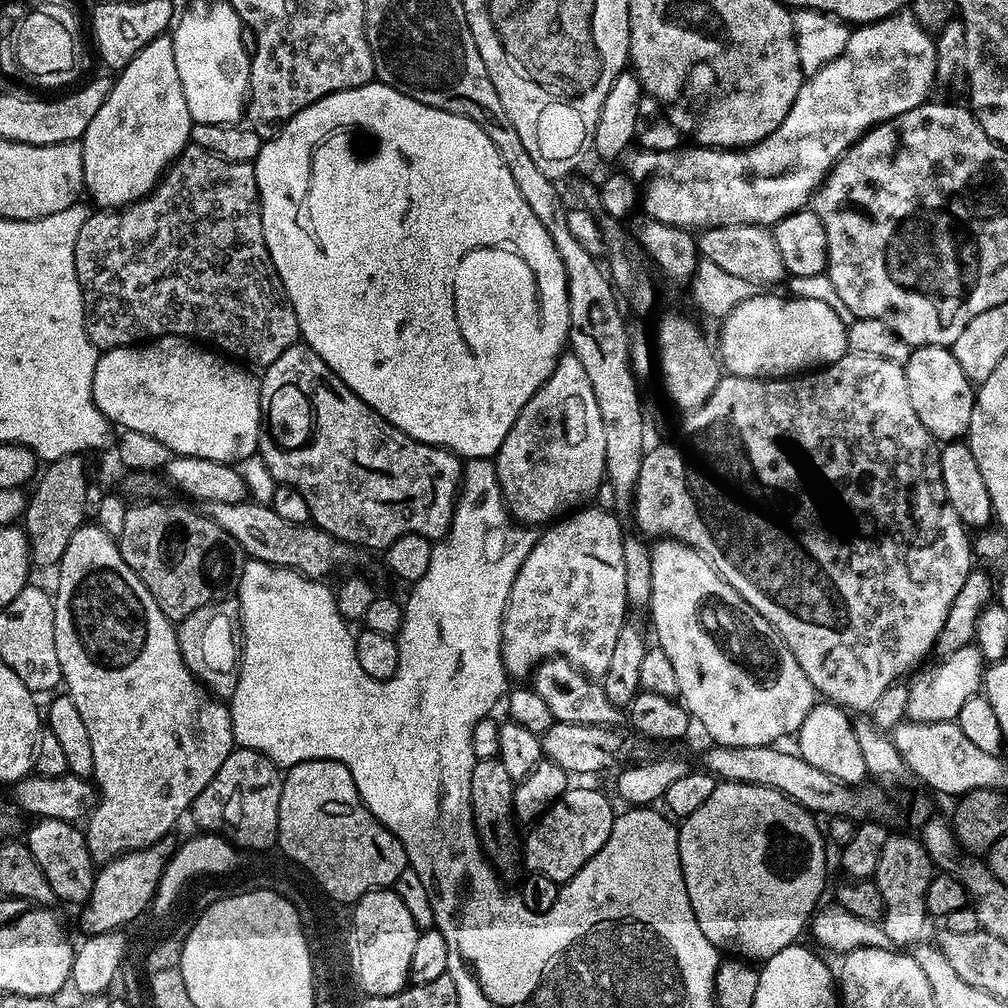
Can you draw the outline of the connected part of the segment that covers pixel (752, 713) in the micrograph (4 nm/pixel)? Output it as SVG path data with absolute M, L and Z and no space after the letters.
M660 538L651 545L652 561L650 562L650 574L652 575L652 603L650 613L652 612L652 628L656 631L655 643L666 652L670 658L671 665L674 666L674 678L678 678L679 699L685 708L688 709L688 715L693 721L696 720L704 727L704 732L709 736L713 745L721 744L727 748L741 748L742 746L766 746L775 745L780 742L783 736L791 737L797 733L802 726L803 719L809 714L813 705L817 703L818 693L816 688L806 678L802 666L790 654L790 650L784 644L783 640L777 636L776 632L768 623L762 614L758 614L750 605L732 587L724 581L712 568L711 562L704 557L702 552L696 552L688 544L682 544L679 540L671 538Z

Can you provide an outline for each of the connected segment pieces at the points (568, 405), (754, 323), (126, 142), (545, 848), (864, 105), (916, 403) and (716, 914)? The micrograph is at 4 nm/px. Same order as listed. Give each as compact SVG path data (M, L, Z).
M561 355L550 378L546 378L544 385L528 399L526 406L522 406L510 434L506 434L494 457L496 478L509 517L521 526L544 526L585 507L591 501L588 499L599 490L600 484L602 488L605 483L604 458L602 418L598 415L589 379L576 356Z
M757 294L723 317L718 355L731 375L767 380L803 374L834 363L848 351L847 327L826 302L783 295Z
M165 34L154 38L154 42L150 42L142 50L138 50L138 54L125 68L119 69L118 75L112 80L112 89L106 98L106 102L102 102L102 110L98 110L98 114L94 114L94 122L90 122L90 126L86 126L82 137L84 149L82 150L82 166L84 167L84 192L92 195L91 203L99 206L104 210L119 210L125 204L132 204L135 200L142 199L148 195L160 180L161 176L168 171L168 165L180 155L182 149L188 147L192 139L193 120L190 116L190 110L187 109L186 95L183 94L182 80L178 76L177 63L174 60L174 46L172 45L173 37Z
M569 786L529 827L533 828L522 840L522 864L528 867L529 873L545 875L559 886L563 885L573 880L578 870L582 870L582 866L586 866L586 862L606 846L606 838L610 838L616 817L611 802L598 789Z
M910 10L895 12L872 24L853 27L846 50L834 62L811 73L798 90L790 114L762 142L748 148L725 150L681 146L673 152L648 152L647 215L670 226L703 230L718 226L763 224L775 226L782 218L809 207L816 189L828 177L828 171L857 144L871 128L877 128L895 116L906 114L929 99L928 91L936 78L936 42L933 33L922 27Z
M922 346L913 347L910 358L904 363L906 386L910 386L910 403L918 414L922 426L938 442L951 442L967 437L970 414L974 410L976 393L974 385L962 374L951 347Z
M723 782L717 783L714 794L706 798L700 809L683 817L678 835L686 894L694 910L694 918L698 926L702 926L702 934L706 934L721 953L743 957L748 962L763 962L774 958L778 950L793 947L803 932L805 935L821 903L824 871L828 868L828 860L824 857L826 840L821 825L819 828L815 822L813 813L778 790Z

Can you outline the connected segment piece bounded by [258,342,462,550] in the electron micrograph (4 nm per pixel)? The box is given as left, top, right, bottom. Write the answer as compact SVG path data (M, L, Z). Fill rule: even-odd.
M303 342L292 344L274 363L263 369L259 382L260 443L258 445L258 457L260 456L261 462L264 463L265 470L276 479L277 485L298 490L298 494L302 494L302 498L306 498L306 506L310 506L310 514L312 515L311 523L321 528L323 532L328 532L334 538L344 541L345 544L353 545L361 550L389 548L398 538L402 538L402 534L418 534L433 542L442 540L447 536L448 527L452 525L452 511L456 509L456 498L462 479L462 460L455 452L449 452L447 448L435 448L432 444L419 444L417 440L395 428L388 420L382 419L369 404L358 399L332 373L328 363L314 349L309 348Z

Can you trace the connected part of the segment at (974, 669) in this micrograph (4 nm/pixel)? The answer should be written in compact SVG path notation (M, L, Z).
M967 644L963 648L956 650L954 654L943 657L937 661L936 665L923 667L916 675L913 684L909 685L906 704L905 717L909 720L922 722L955 721L956 716L961 712L963 703L979 693L983 685L983 673L986 661L981 654L981 650L975 644Z

